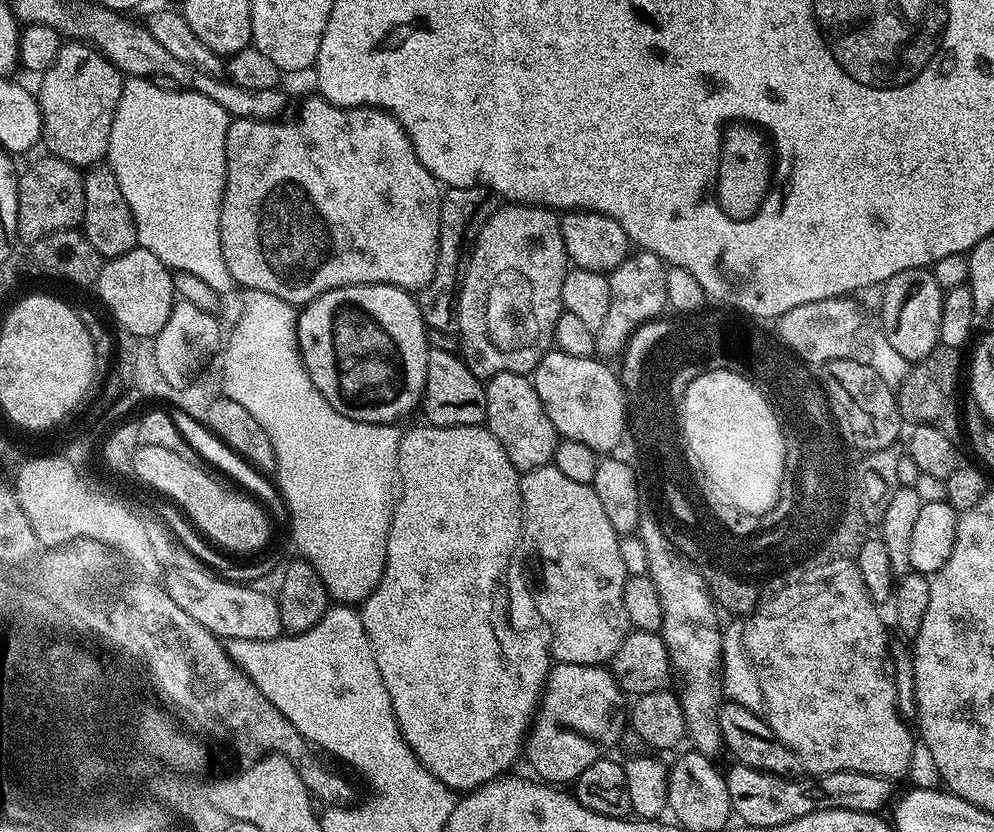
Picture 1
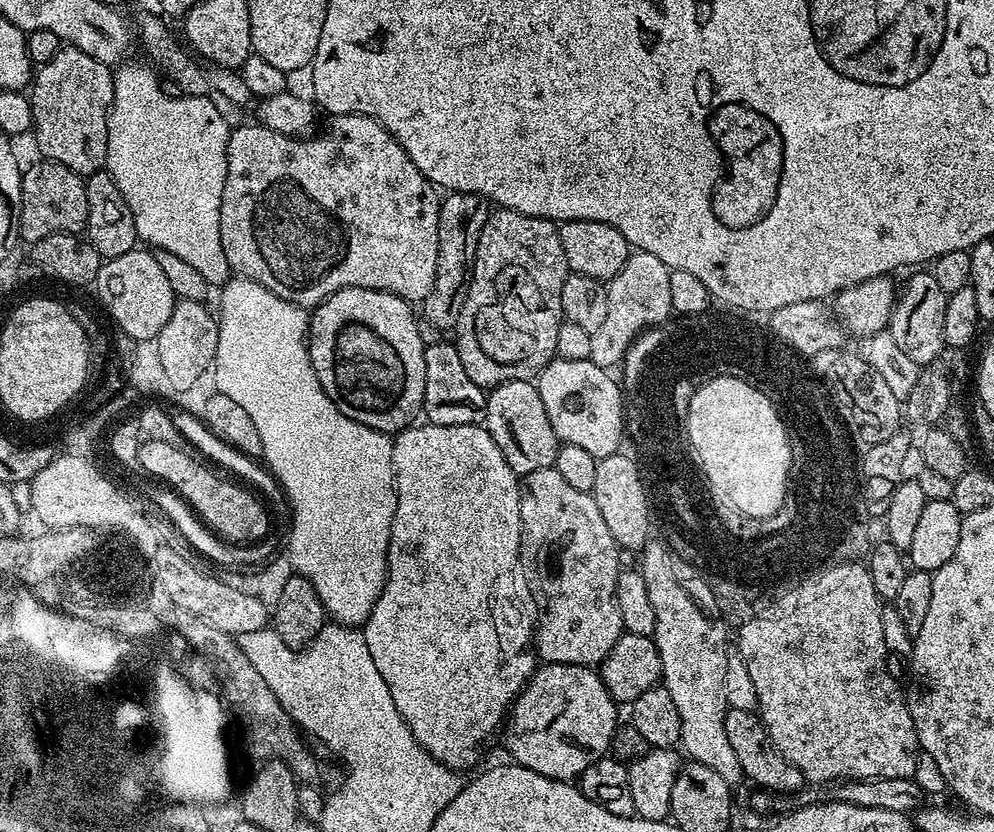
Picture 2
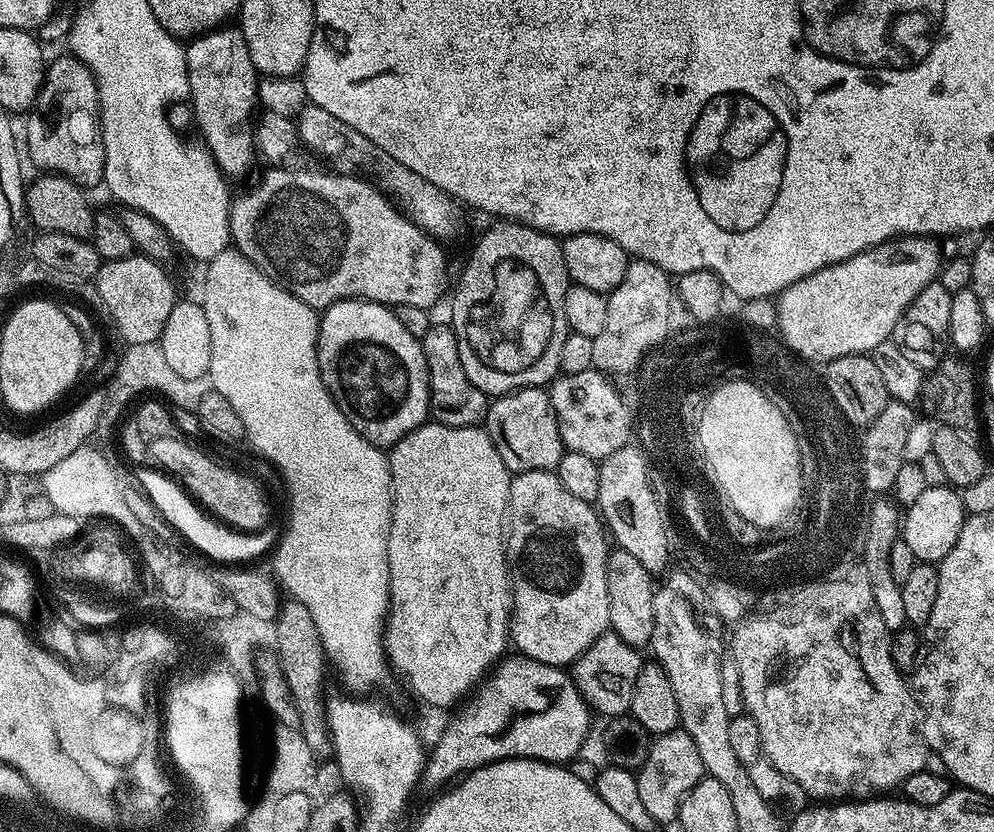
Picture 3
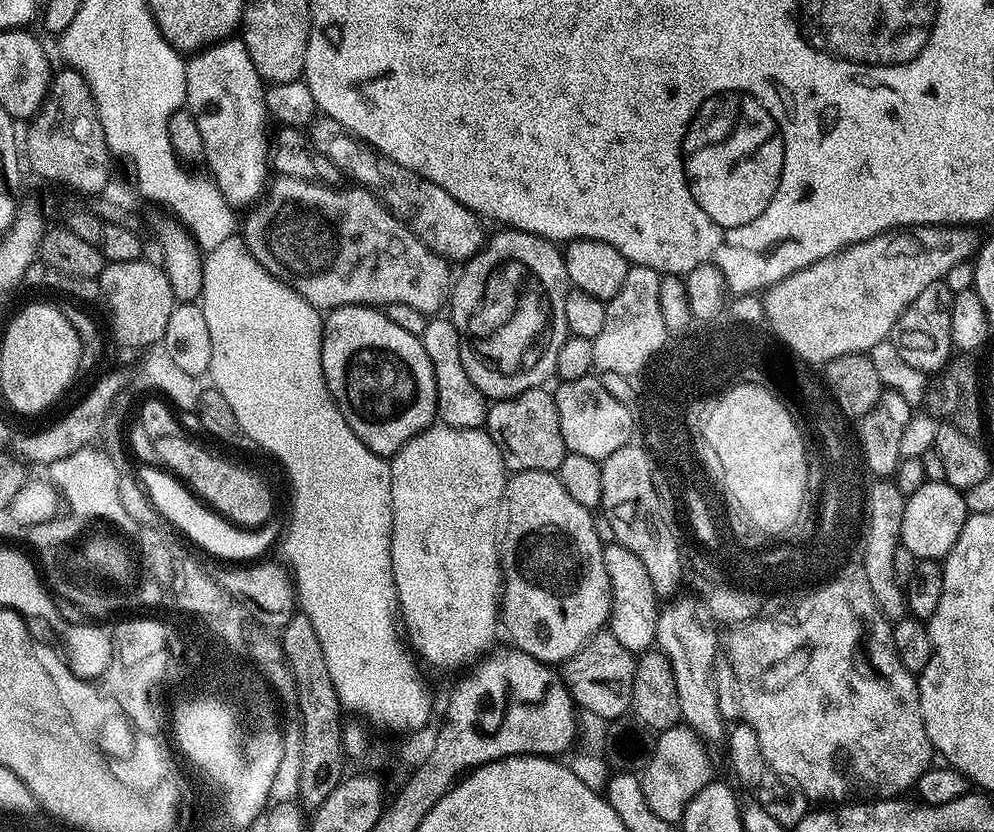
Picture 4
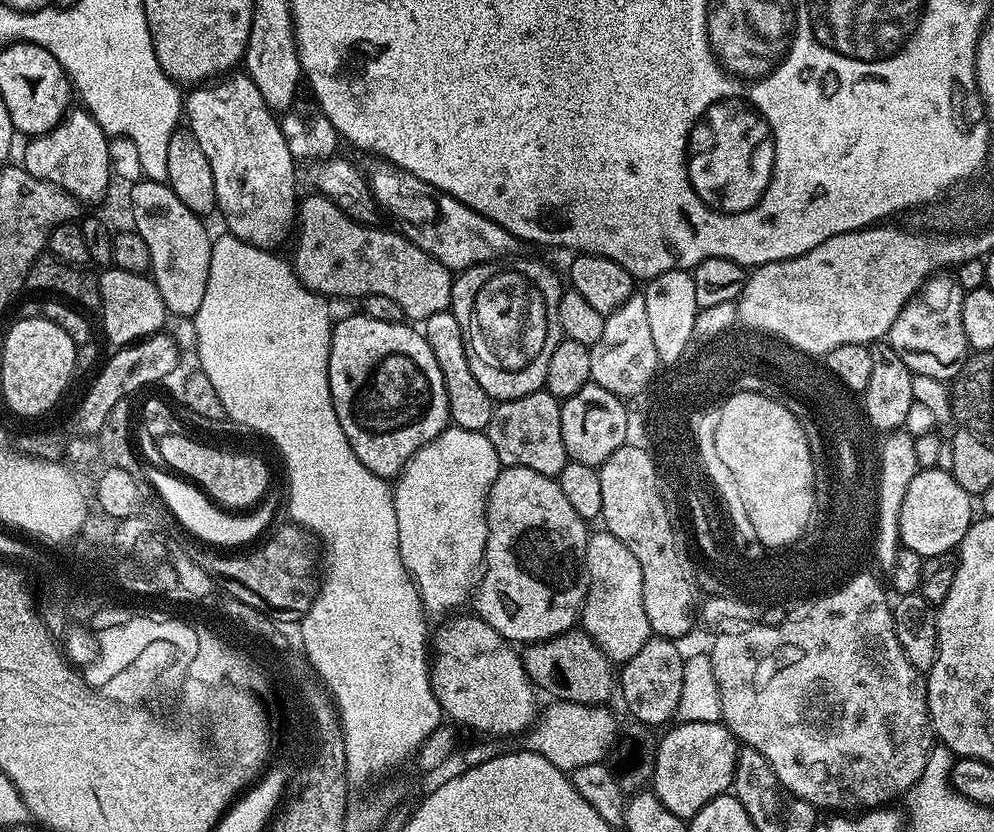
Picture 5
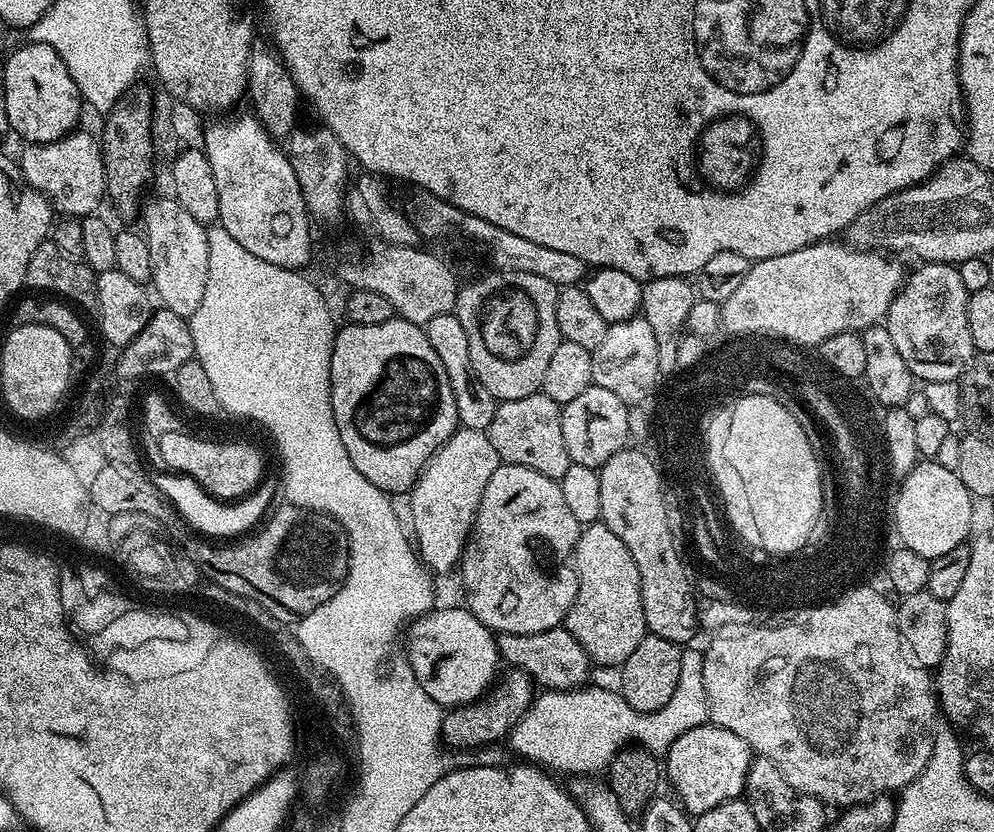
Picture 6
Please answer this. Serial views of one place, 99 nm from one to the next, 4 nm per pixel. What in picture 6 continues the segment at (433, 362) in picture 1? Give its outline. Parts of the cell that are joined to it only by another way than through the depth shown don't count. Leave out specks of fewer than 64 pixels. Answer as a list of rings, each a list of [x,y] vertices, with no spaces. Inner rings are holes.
[[[452,312],[438,314],[438,318],[430,318],[430,322],[423,325],[426,338],[430,346],[434,346],[434,354],[442,361],[446,370],[446,378],[450,378],[450,390],[454,390],[454,406],[459,427],[487,432],[490,422],[494,422],[494,410],[498,401],[478,382],[478,374],[474,374],[474,366],[470,362],[470,342],[466,339],[466,329],[462,322]]]

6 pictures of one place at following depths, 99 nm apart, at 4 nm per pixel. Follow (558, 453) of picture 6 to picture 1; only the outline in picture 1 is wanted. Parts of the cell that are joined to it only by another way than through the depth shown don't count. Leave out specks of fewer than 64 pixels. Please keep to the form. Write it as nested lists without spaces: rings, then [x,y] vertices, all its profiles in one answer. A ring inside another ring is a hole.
[[[503,372],[487,377],[486,387],[486,426],[502,442],[502,450],[506,450],[506,458],[510,458],[517,472],[523,474],[533,472],[535,468],[547,468],[552,464],[552,456],[556,452],[558,433],[554,422],[550,422],[550,414],[542,406],[542,398],[538,398],[538,390],[525,374]]]

